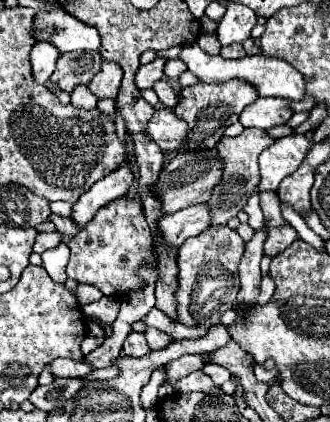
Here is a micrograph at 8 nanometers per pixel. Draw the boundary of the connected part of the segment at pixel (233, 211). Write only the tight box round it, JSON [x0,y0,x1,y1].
[208,129,274,227]

